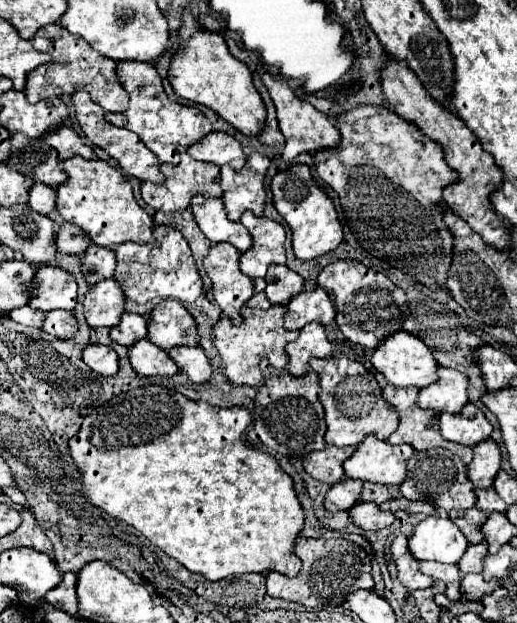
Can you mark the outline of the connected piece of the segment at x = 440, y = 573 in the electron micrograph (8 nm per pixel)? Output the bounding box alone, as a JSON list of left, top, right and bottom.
[418,562,462,602]

